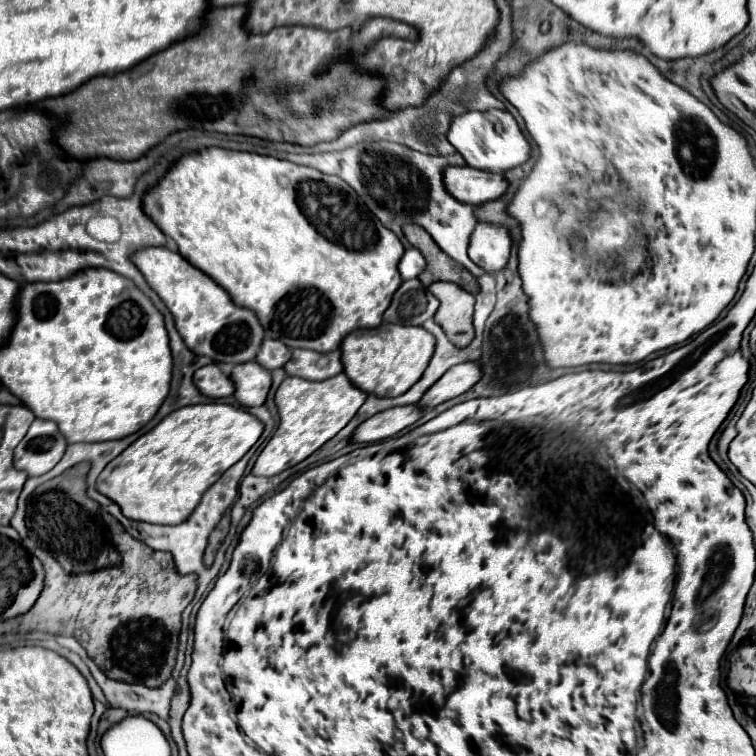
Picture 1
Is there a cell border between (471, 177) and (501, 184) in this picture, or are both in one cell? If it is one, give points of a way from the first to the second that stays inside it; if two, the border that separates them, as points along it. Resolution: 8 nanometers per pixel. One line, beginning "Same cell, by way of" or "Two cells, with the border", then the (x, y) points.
Same cell, by way of (484, 188)

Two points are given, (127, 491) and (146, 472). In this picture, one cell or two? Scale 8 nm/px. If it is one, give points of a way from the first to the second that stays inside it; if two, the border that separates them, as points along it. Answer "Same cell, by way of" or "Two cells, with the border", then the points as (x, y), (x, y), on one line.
Same cell, by way of (135, 482)

